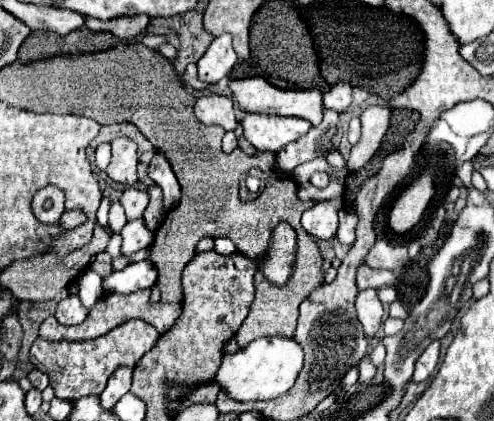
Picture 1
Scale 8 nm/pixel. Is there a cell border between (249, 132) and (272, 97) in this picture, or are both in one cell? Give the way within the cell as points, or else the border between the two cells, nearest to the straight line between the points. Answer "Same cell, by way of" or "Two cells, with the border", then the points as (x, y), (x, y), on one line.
Two cells, with the border (246, 113), (258, 112), (268, 115), (294, 116), (297, 118), (302, 118), (303, 120), (308, 120), (312, 124), (312, 127)

